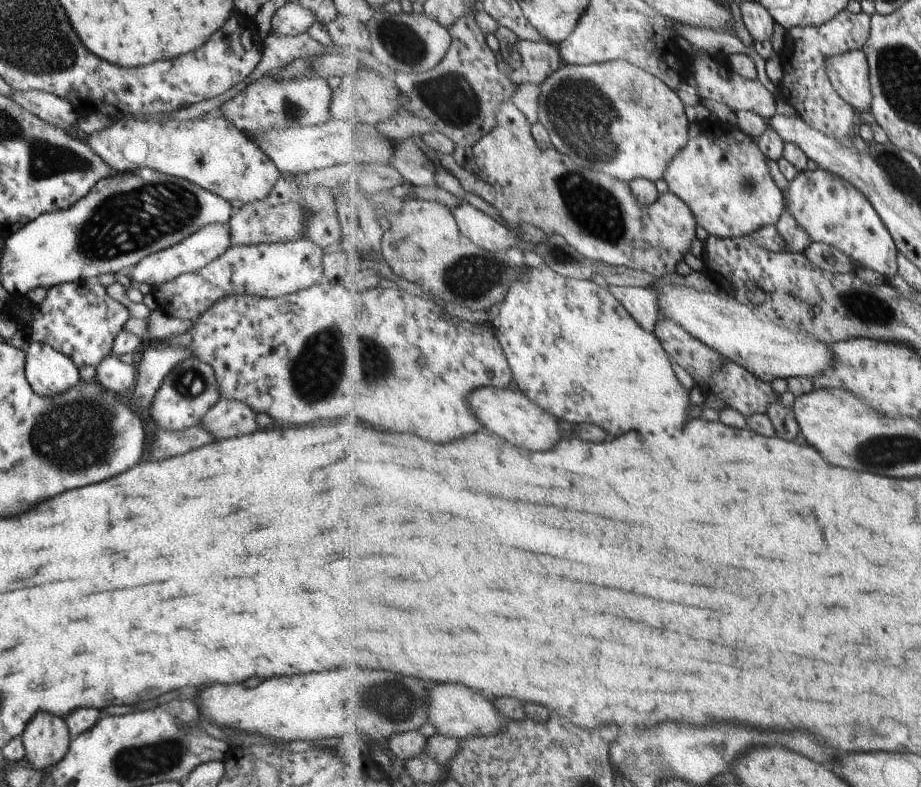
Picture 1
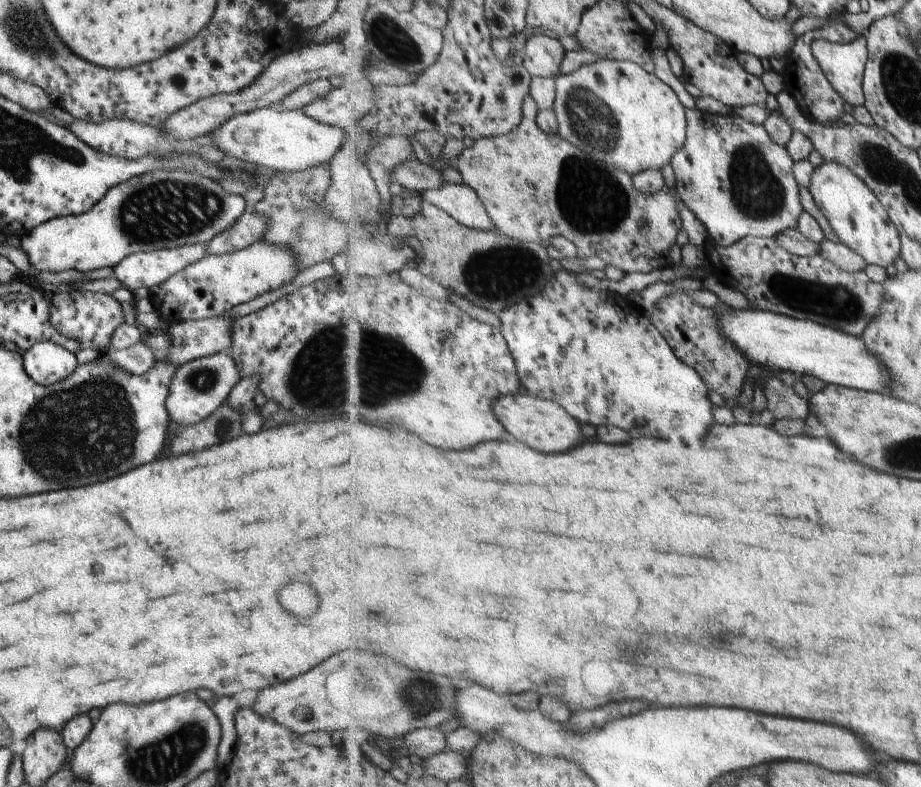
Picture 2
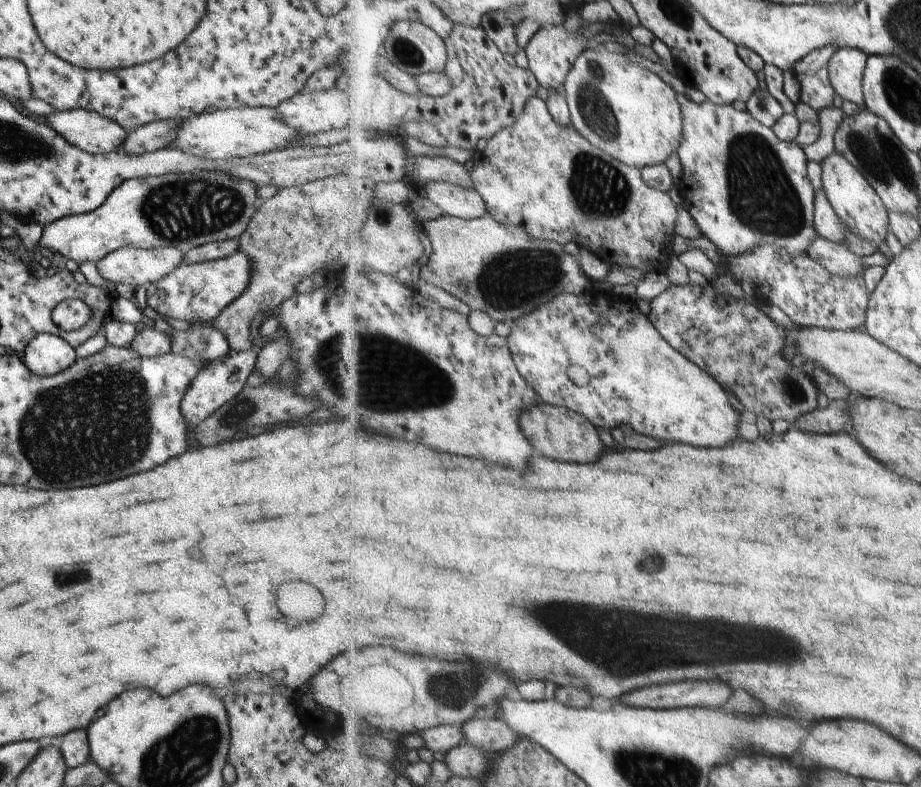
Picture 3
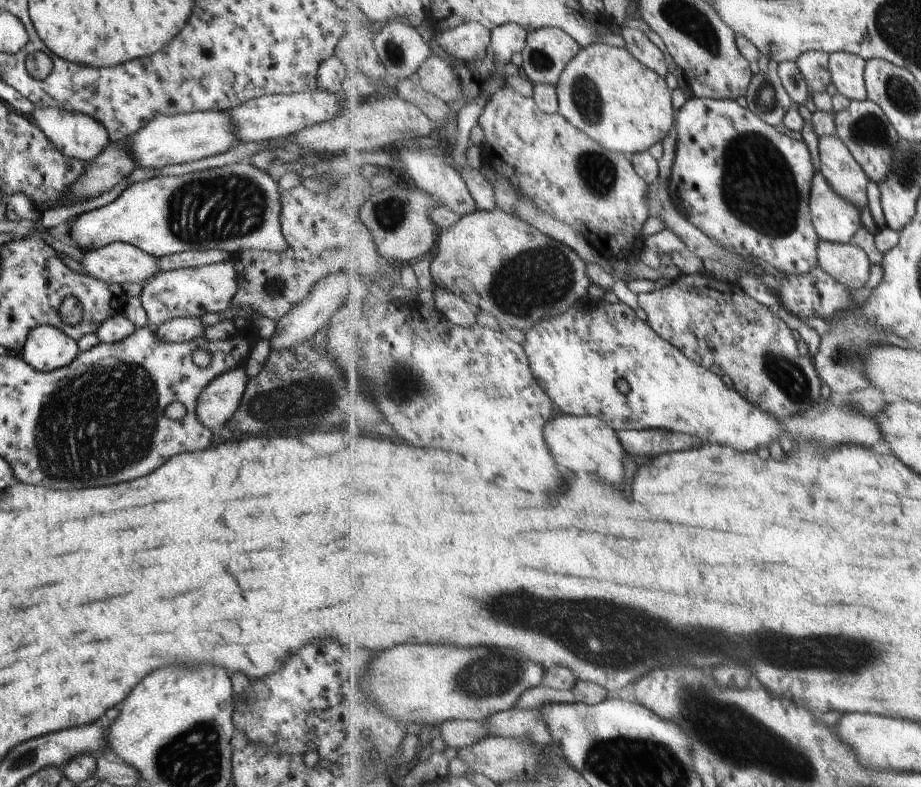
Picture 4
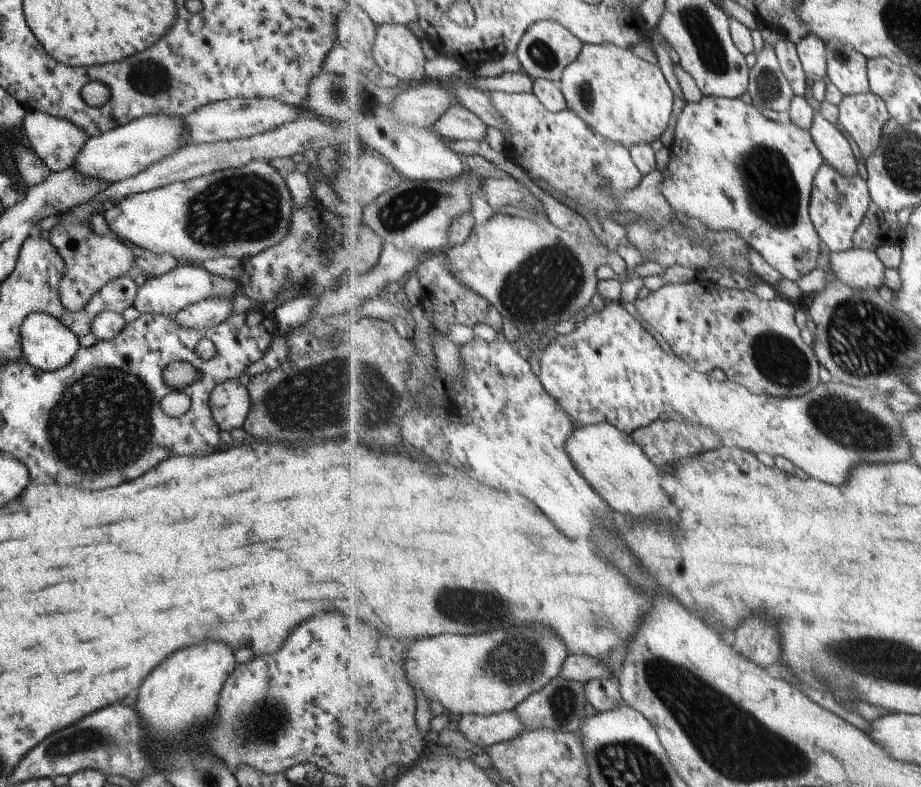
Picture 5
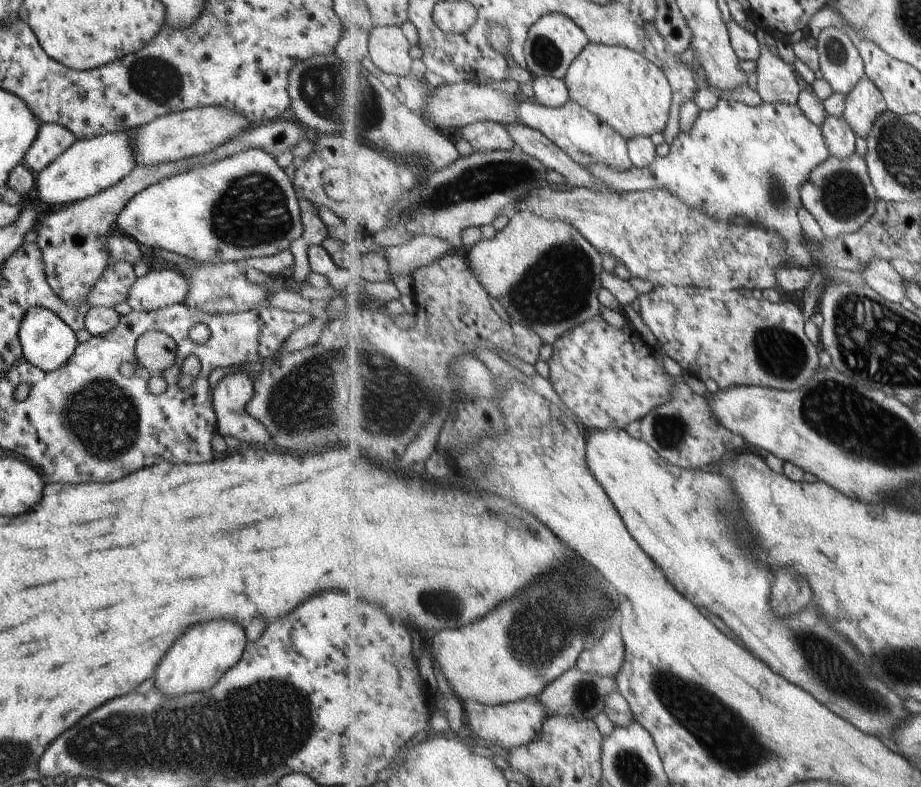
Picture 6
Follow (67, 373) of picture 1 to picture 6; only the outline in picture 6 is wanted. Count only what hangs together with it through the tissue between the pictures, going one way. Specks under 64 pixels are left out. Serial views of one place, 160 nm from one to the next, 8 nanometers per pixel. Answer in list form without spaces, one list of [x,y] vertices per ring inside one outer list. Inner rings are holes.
[[[31,307],[23,313],[18,326],[17,345],[22,350],[23,358],[40,371],[49,372],[60,368],[73,354],[77,343],[76,334],[49,309]]]

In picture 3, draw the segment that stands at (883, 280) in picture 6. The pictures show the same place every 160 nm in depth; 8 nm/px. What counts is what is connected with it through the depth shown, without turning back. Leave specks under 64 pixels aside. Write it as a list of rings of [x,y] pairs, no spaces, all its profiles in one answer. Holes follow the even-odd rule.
[[[817,235],[808,248],[809,256],[833,274],[864,274],[866,268],[862,258],[847,250],[845,244],[838,243]]]

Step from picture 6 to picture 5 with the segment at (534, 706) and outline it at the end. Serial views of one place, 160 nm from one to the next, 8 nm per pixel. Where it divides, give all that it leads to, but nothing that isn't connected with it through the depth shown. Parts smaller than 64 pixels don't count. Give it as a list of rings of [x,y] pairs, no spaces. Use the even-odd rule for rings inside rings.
[[[513,710],[485,716],[463,715],[455,729],[469,742],[484,748],[513,740],[525,726]]]

